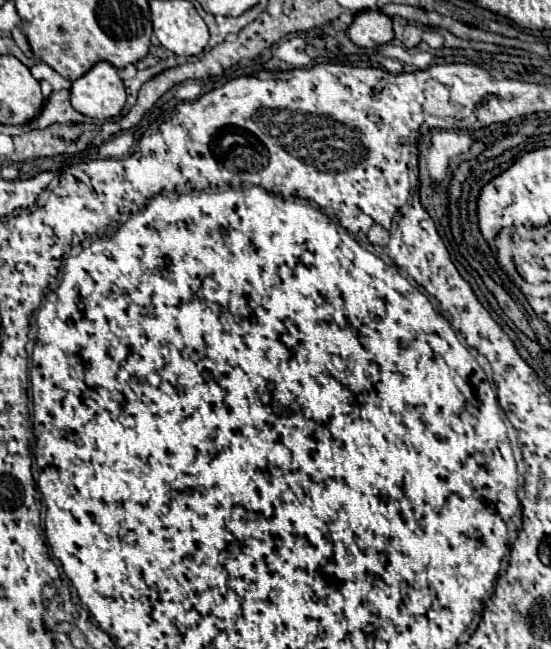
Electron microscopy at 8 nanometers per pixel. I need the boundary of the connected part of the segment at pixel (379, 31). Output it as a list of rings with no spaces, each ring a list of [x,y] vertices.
[[[375,10],[375,12],[363,12],[363,16],[355,16],[353,22],[347,26],[347,36],[355,46],[373,48],[373,44],[381,46],[393,40],[395,32],[391,18]]]

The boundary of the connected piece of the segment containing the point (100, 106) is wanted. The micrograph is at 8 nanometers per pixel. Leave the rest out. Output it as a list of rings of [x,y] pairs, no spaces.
[[[109,62],[95,64],[71,86],[73,108],[89,118],[113,118],[123,110],[125,100],[123,80],[119,78],[117,68]]]

